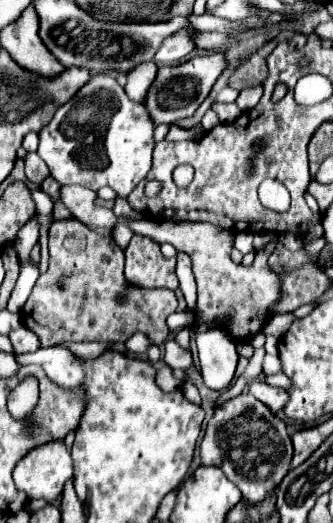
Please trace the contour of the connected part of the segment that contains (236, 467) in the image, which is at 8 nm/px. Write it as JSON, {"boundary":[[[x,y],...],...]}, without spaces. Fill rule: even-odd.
{"boundary":[[[240,393],[236,399],[216,407],[200,443],[200,463],[220,467],[240,489],[242,501],[248,505],[258,505],[276,491],[290,471],[290,461],[292,441],[286,431],[286,423],[248,393]]]}

